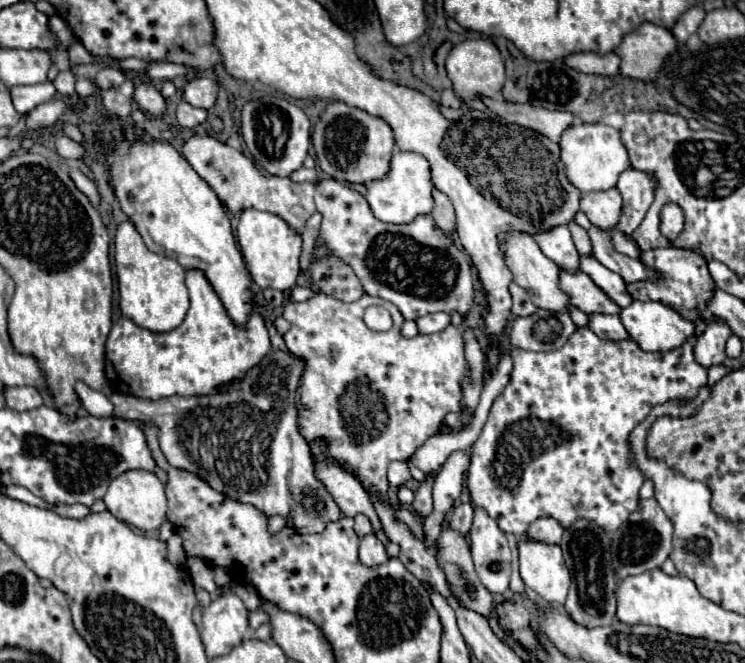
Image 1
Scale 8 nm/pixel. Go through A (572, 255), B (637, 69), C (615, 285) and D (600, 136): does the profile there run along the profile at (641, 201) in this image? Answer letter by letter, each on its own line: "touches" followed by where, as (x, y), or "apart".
A: apart
B: apart
C: apart
D: touches (619, 175)

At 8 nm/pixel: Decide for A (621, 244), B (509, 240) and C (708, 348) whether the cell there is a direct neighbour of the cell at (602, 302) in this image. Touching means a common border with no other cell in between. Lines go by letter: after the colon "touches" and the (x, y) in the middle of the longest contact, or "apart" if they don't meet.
A: apart
B: touches (561, 288)
C: apart

